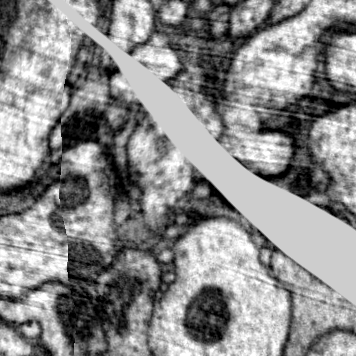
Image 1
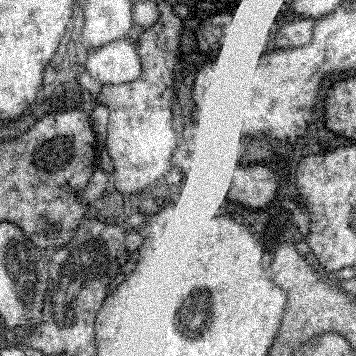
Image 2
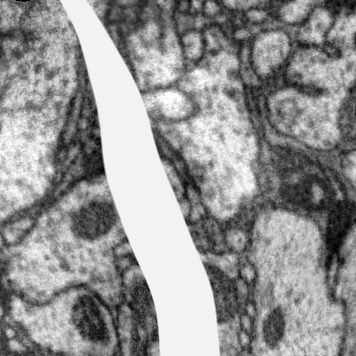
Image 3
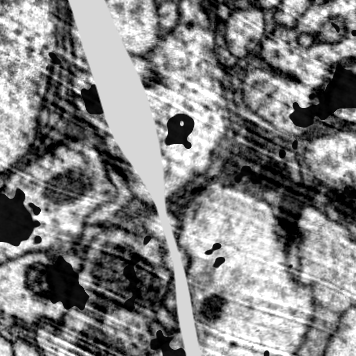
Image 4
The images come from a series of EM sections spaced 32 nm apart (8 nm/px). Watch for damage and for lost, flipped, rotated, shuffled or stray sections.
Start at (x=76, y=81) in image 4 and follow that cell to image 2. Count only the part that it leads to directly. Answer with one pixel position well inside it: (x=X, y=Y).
(x=115, y=64)

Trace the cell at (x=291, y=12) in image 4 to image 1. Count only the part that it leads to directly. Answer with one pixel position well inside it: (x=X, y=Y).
(x=295, y=1)

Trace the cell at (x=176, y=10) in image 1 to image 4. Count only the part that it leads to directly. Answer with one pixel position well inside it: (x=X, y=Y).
(x=168, y=12)

